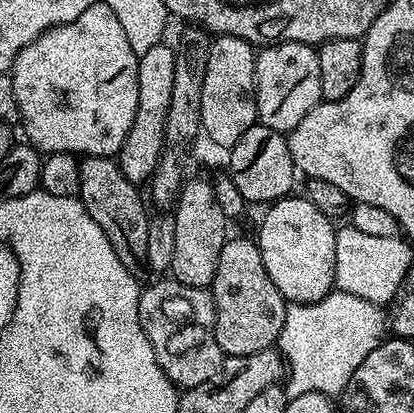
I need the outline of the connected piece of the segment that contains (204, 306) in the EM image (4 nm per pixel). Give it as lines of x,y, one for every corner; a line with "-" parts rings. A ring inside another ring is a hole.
160,278
157,284
143,289
138,302
140,325
154,346
158,366
177,389
187,390
213,380
224,365
225,354
216,337
216,311
211,291
186,286
174,278
-
168,279
168,280
164,280

